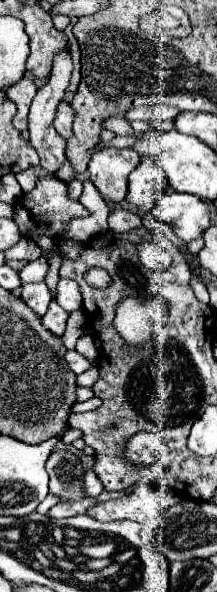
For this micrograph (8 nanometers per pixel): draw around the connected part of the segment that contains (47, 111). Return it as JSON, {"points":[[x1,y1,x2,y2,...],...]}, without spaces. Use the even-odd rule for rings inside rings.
{"points":[[68,51,64,53,58,53,56,59,54,59,54,69,52,69,52,75,48,79,48,83,38,89,32,105,30,105,30,115,28,115,28,131,30,131,30,143,32,147,36,149,36,153,40,155,40,167,44,171,48,171,50,175,56,175,56,171,64,165,66,161,66,155,64,155,64,147,66,147,66,139,62,139,56,129,52,127,52,119,56,115,56,103,64,97,64,91,68,87,68,81,70,81,70,73,72,73,72,59,71,54]]}

